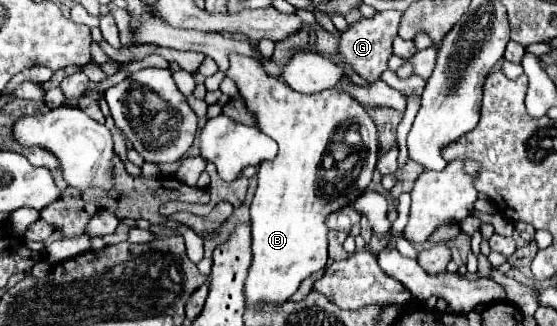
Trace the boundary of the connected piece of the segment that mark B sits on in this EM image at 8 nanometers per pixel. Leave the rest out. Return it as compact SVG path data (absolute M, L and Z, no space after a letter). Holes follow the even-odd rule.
M230 55L230 69L226 71L226 75L230 79L234 79L234 83L240 89L240 95L246 99L248 109L254 113L256 121L258 121L258 129L264 131L270 139L274 139L280 147L278 155L274 161L264 161L258 169L258 189L250 207L250 215L252 215L252 265L246 277L246 285L244 285L244 293L246 293L246 301L274 301L274 303L284 303L300 285L302 279L306 279L308 275L324 269L326 259L328 259L328 227L324 225L326 217L330 213L346 207L348 203L352 203L370 183L374 167L376 167L376 149L378 149L378 135L376 135L376 125L370 119L370 115L366 113L366 109L348 93L344 91L336 91L336 87L332 89L324 89L320 93L314 95L300 95L294 93L284 81L280 79L272 79L264 73L262 65L252 59L252 57L244 57L244 55ZM330 141L344 141L350 143L348 149L352 149L348 153L346 159L342 159L338 165L342 167L342 163L346 163L346 187L340 187L338 191L334 191L336 195L328 197L326 191L320 189L320 163L324 159L324 153L328 151Z

